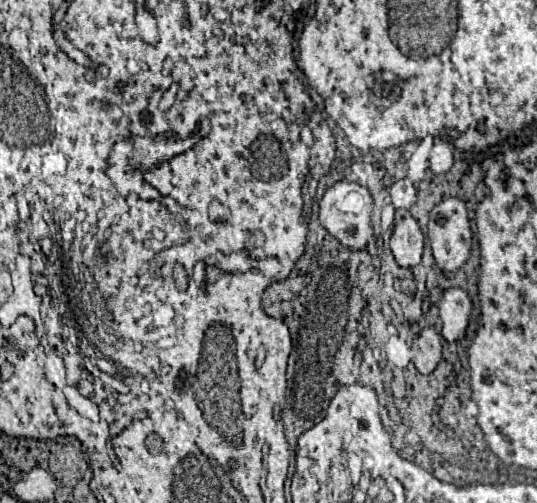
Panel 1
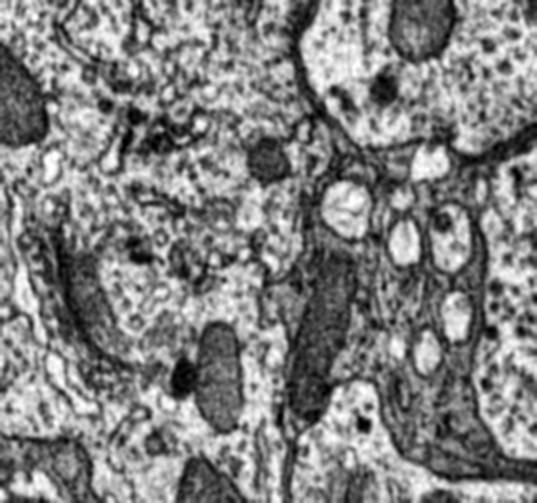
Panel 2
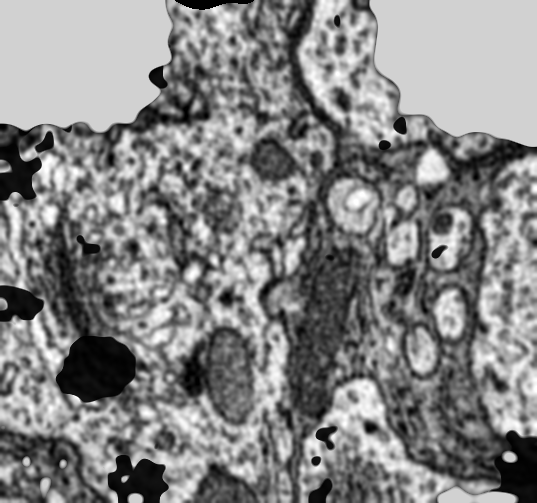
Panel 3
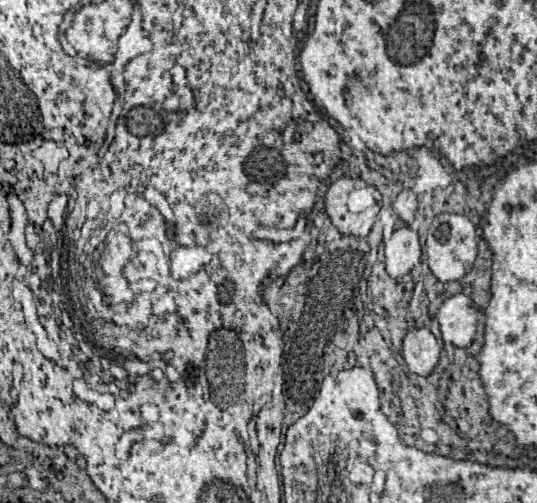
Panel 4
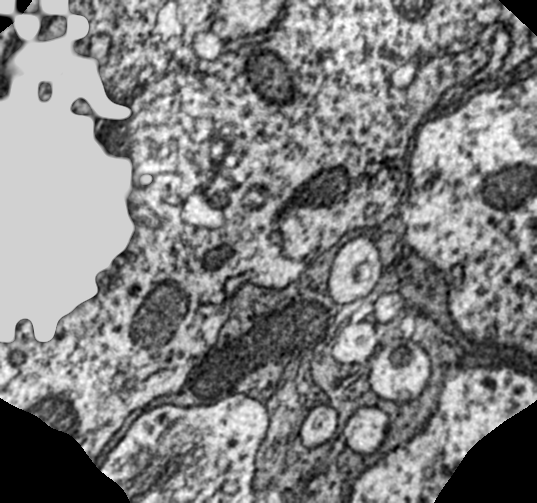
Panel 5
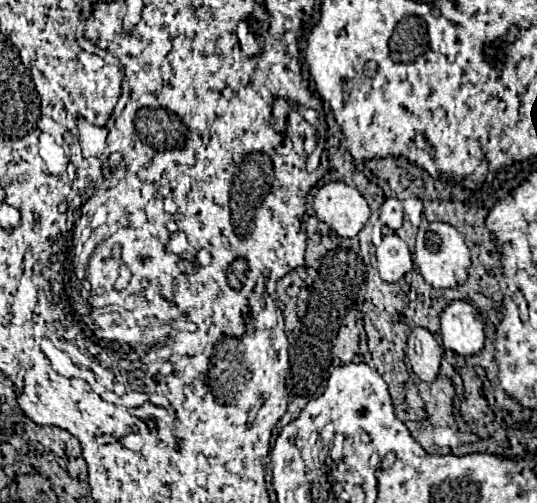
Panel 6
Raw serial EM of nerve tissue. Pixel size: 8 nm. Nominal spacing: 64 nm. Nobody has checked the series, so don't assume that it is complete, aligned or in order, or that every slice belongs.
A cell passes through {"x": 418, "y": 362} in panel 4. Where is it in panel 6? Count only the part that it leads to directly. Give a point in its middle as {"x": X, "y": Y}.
{"x": 424, "y": 361}

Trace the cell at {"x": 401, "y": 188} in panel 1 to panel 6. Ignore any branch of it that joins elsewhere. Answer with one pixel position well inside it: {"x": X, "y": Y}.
{"x": 392, "y": 214}

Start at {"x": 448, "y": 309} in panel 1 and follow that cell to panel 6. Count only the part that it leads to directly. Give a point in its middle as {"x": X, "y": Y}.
{"x": 462, "y": 326}

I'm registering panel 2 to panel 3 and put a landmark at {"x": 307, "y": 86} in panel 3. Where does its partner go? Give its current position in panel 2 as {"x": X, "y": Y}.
{"x": 309, "y": 83}

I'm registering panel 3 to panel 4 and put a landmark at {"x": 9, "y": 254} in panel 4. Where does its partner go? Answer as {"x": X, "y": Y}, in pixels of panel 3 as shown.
{"x": 10, "y": 262}

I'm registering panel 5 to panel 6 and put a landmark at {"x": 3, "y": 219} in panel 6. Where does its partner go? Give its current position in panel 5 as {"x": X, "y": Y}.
{"x": 93, "y": 39}

